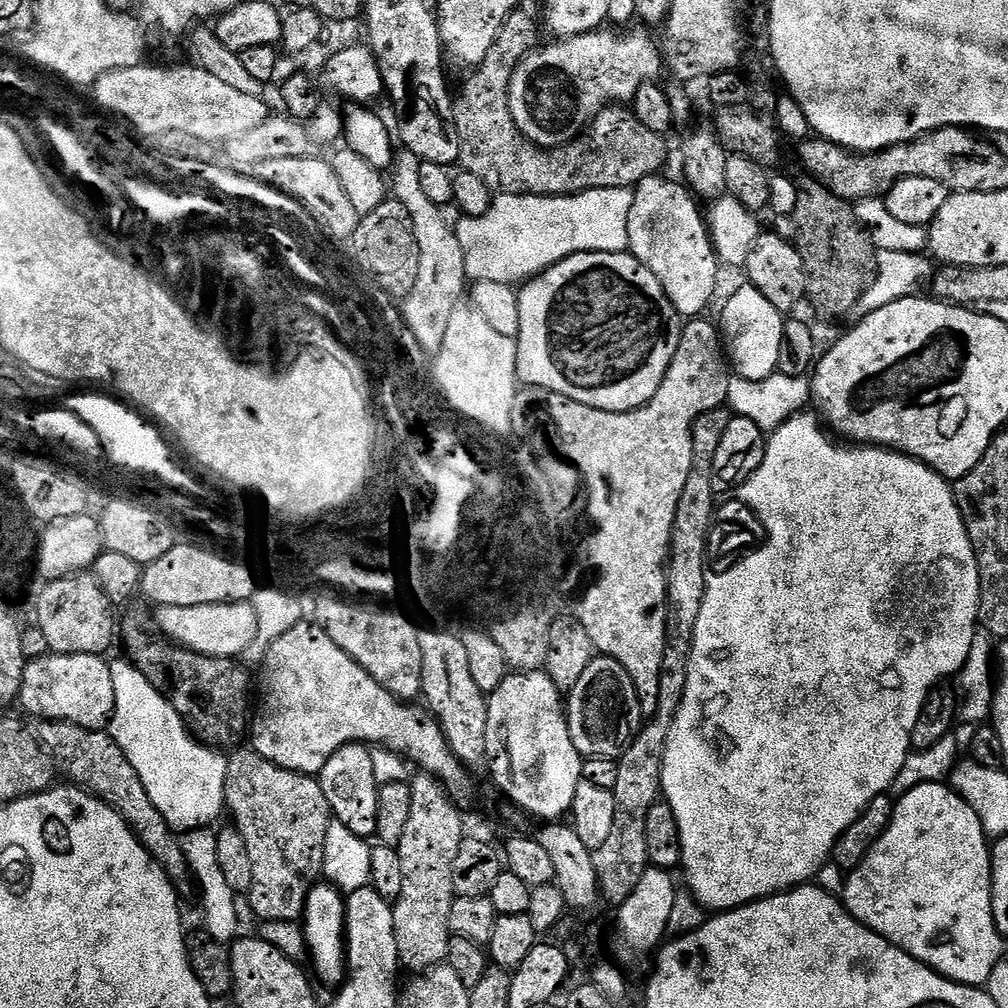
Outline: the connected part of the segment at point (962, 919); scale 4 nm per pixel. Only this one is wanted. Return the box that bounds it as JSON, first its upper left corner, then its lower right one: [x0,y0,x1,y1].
[842,782,1005,985]

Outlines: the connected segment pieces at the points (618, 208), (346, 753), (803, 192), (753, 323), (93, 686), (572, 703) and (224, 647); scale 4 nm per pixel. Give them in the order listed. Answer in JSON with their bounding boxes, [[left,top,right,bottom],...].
[[454,188,632,286],[318,742,381,838],[790,175,878,316],[720,284,784,381],[18,654,114,728],[566,654,642,760],[154,603,259,658]]

